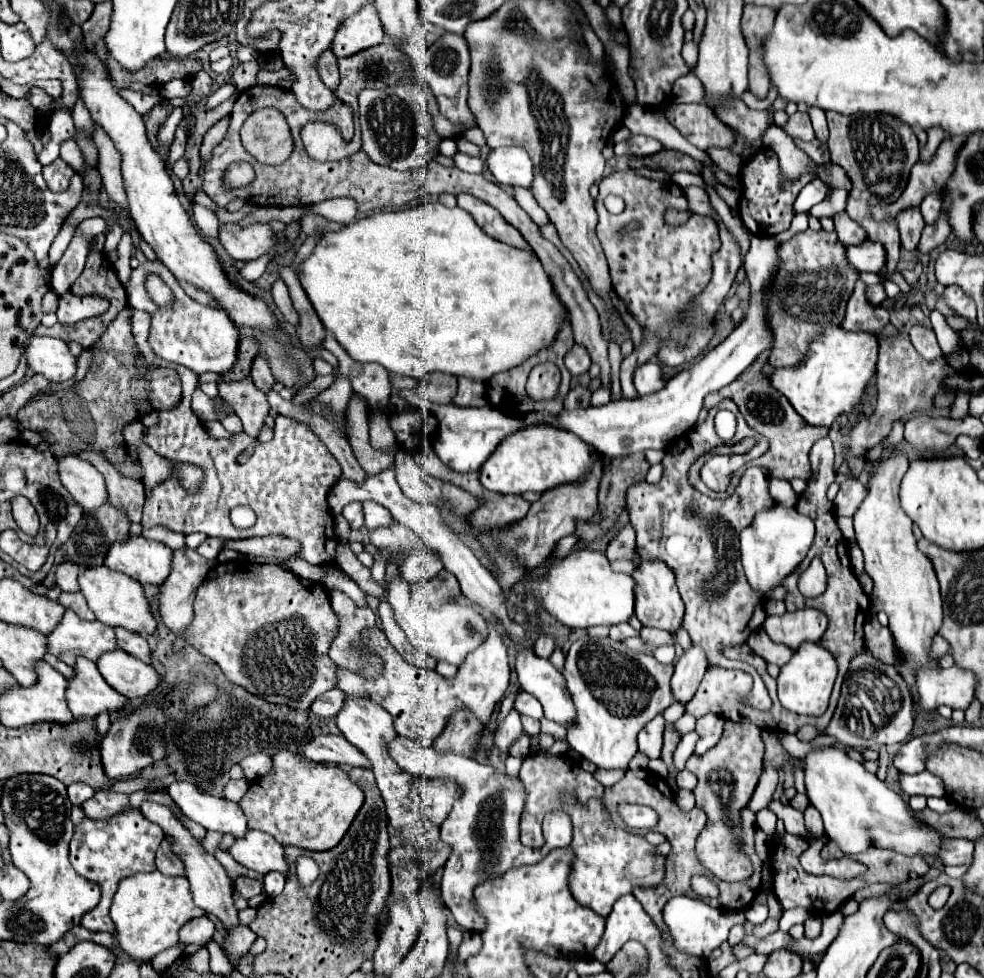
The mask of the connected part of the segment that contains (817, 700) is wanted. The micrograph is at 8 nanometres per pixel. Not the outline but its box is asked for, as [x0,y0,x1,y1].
[777,643,837,715]

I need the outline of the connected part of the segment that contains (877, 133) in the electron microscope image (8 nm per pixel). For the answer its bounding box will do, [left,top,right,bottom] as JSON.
[827,113,919,283]

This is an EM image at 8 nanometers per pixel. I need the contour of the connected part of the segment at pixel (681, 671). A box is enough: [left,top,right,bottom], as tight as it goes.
[671,645,707,703]

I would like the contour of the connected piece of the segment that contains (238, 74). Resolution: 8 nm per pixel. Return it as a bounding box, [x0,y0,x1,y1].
[231,59,259,91]

